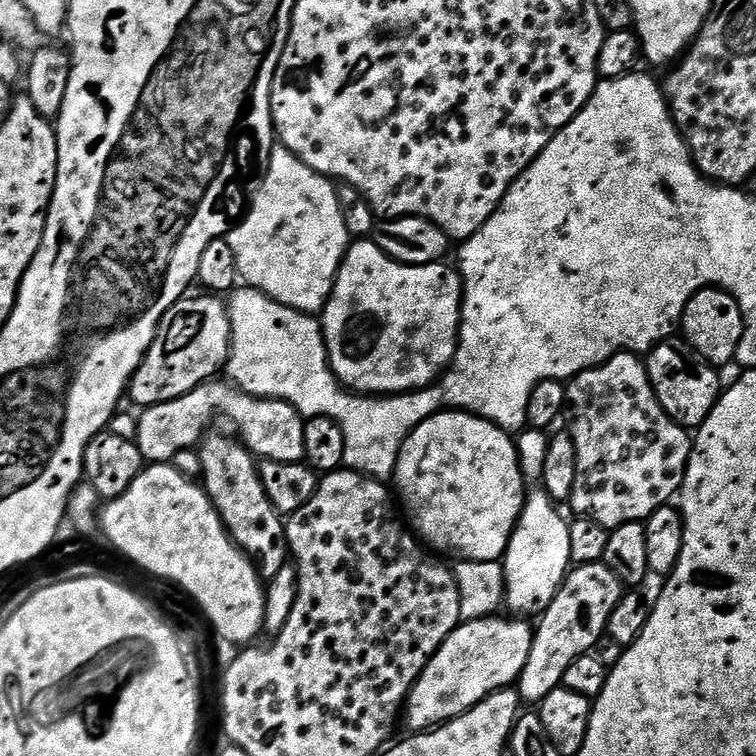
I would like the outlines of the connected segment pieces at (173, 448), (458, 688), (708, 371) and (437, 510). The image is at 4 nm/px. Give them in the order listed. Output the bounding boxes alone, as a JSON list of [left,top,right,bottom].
[[136,378,305,464],[406,614,533,733],[646,338,720,430],[394,410,526,562]]

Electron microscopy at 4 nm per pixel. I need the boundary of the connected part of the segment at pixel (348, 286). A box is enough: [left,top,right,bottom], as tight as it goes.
[322,238,464,396]

